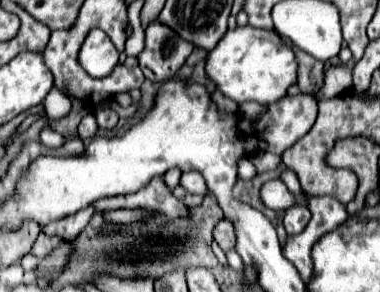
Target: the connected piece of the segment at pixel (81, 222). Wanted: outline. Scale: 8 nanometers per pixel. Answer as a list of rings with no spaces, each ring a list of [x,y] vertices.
[[[85,208],[73,216],[67,216],[65,220],[57,220],[57,222],[51,222],[49,226],[43,228],[43,232],[47,236],[59,236],[61,240],[73,240],[75,236],[81,234],[81,230],[89,224],[91,216],[93,216],[93,208]]]

